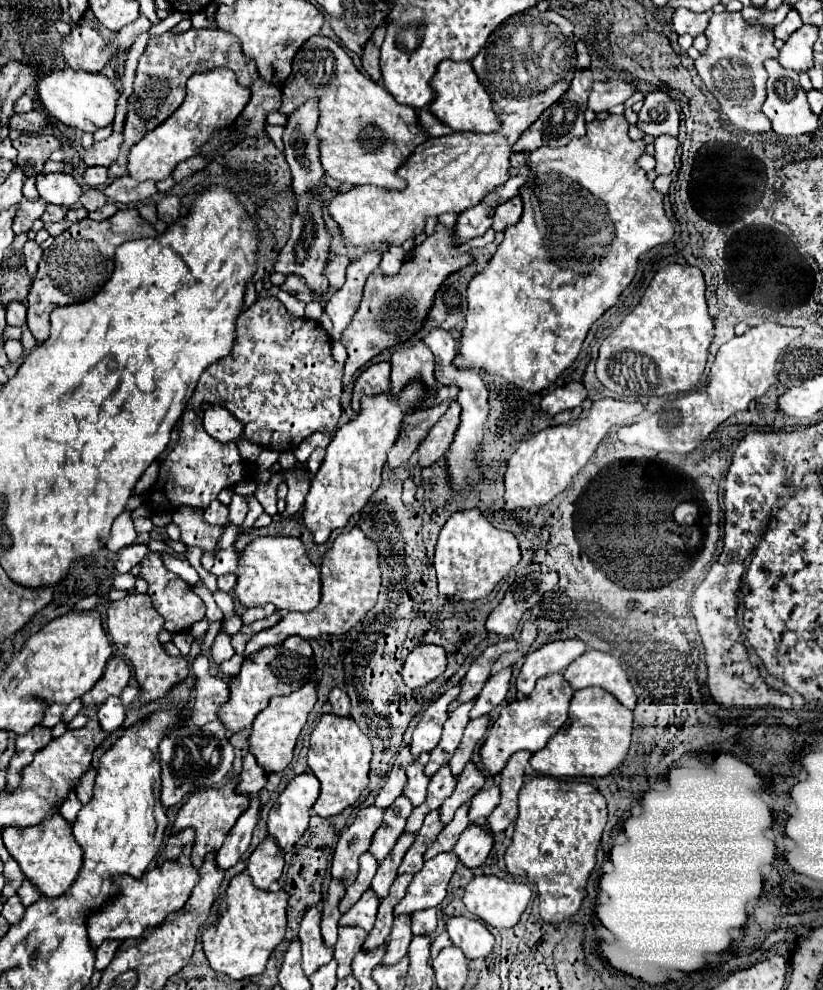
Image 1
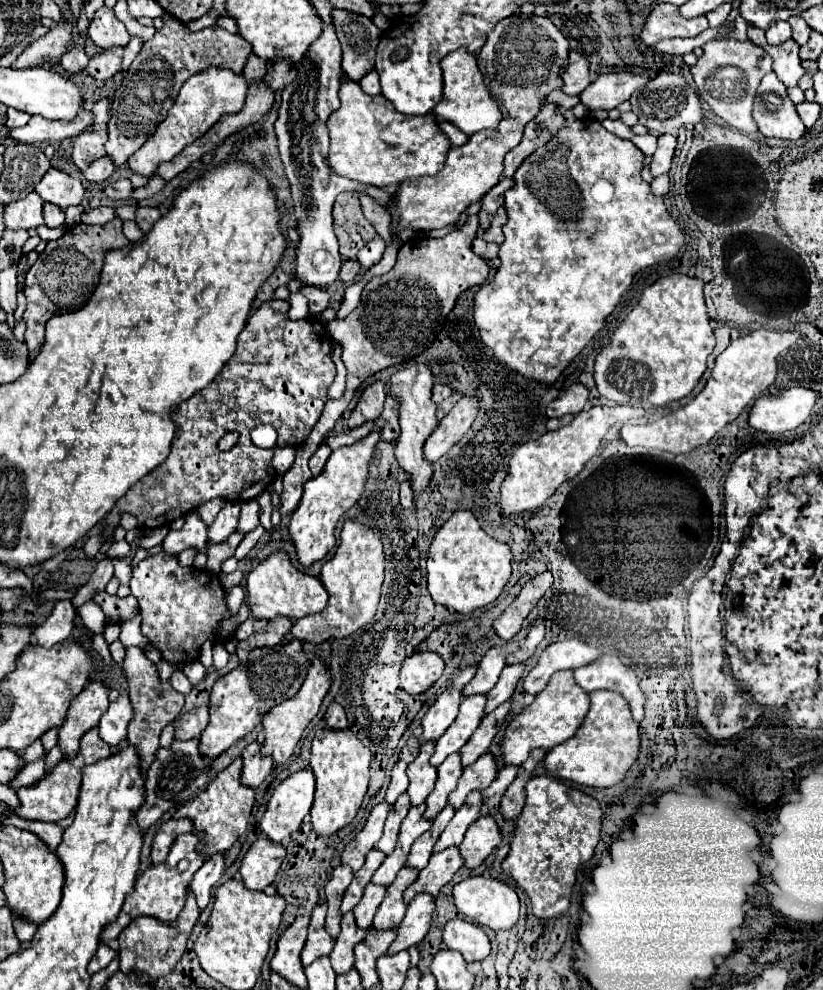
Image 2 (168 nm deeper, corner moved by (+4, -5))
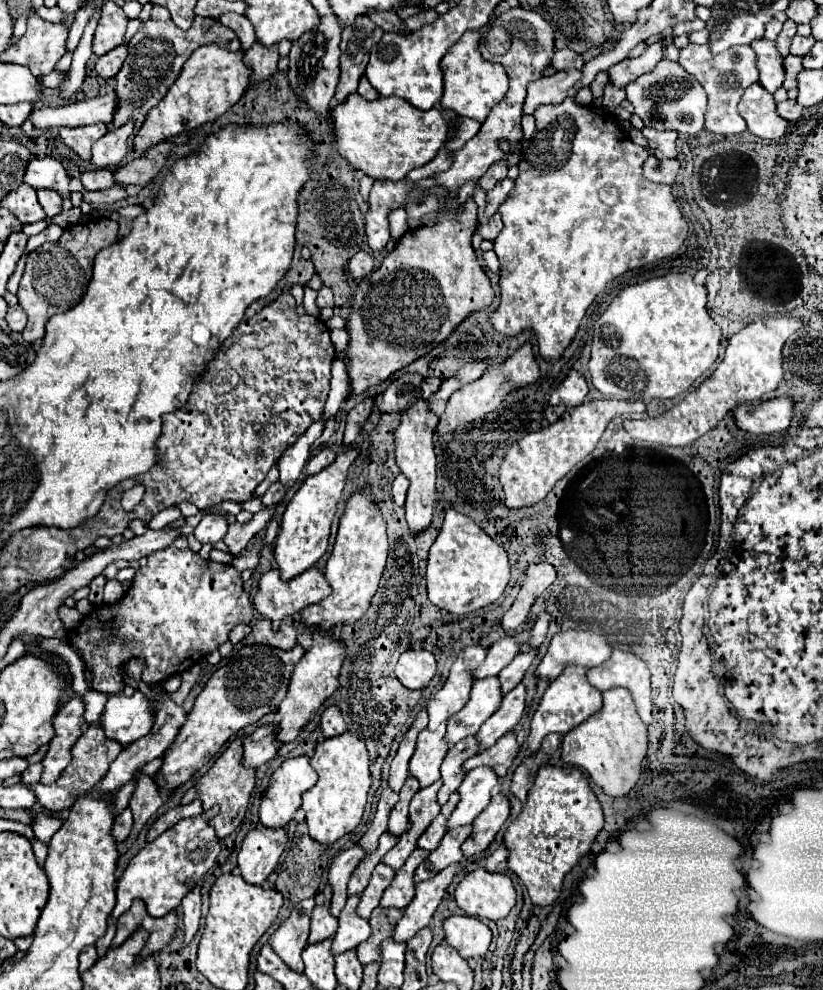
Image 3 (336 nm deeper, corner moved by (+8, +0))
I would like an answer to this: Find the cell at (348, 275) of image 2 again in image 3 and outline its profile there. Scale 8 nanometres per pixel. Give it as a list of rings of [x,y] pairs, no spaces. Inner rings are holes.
[[[359,252],[359,254],[355,254],[355,256],[353,256],[353,260],[349,262],[347,272],[349,272],[349,276],[351,276],[351,278],[359,280],[359,278],[369,276],[369,272],[373,270],[373,266],[375,266],[375,262],[373,262],[371,254],[369,254],[369,252]]]

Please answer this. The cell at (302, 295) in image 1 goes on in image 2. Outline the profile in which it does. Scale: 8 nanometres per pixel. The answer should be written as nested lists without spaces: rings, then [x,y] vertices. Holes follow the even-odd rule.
[[[305,285],[303,289],[301,289],[301,293],[309,299],[309,311],[315,315],[315,313],[321,313],[321,311],[325,311],[327,307],[329,307],[329,293],[325,291],[325,289],[317,289],[317,287],[309,287],[309,285]]]

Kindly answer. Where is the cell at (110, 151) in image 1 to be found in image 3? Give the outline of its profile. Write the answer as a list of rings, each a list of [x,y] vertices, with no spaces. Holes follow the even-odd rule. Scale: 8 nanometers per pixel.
[[[91,124],[81,128],[61,128],[59,136],[81,160],[91,158],[91,146],[107,132],[105,124]]]

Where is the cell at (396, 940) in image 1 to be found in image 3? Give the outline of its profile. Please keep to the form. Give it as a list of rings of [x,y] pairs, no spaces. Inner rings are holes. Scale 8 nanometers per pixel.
[[[463,864],[449,866],[449,868],[441,870],[439,874],[435,874],[433,878],[417,884],[415,898],[403,910],[403,918],[395,926],[395,932],[393,932],[395,942],[411,940],[421,928],[425,928],[429,924],[433,912],[437,910],[437,906],[439,906],[439,902],[441,902],[441,898],[445,894],[445,888],[451,884],[453,876],[461,868],[463,868]]]

